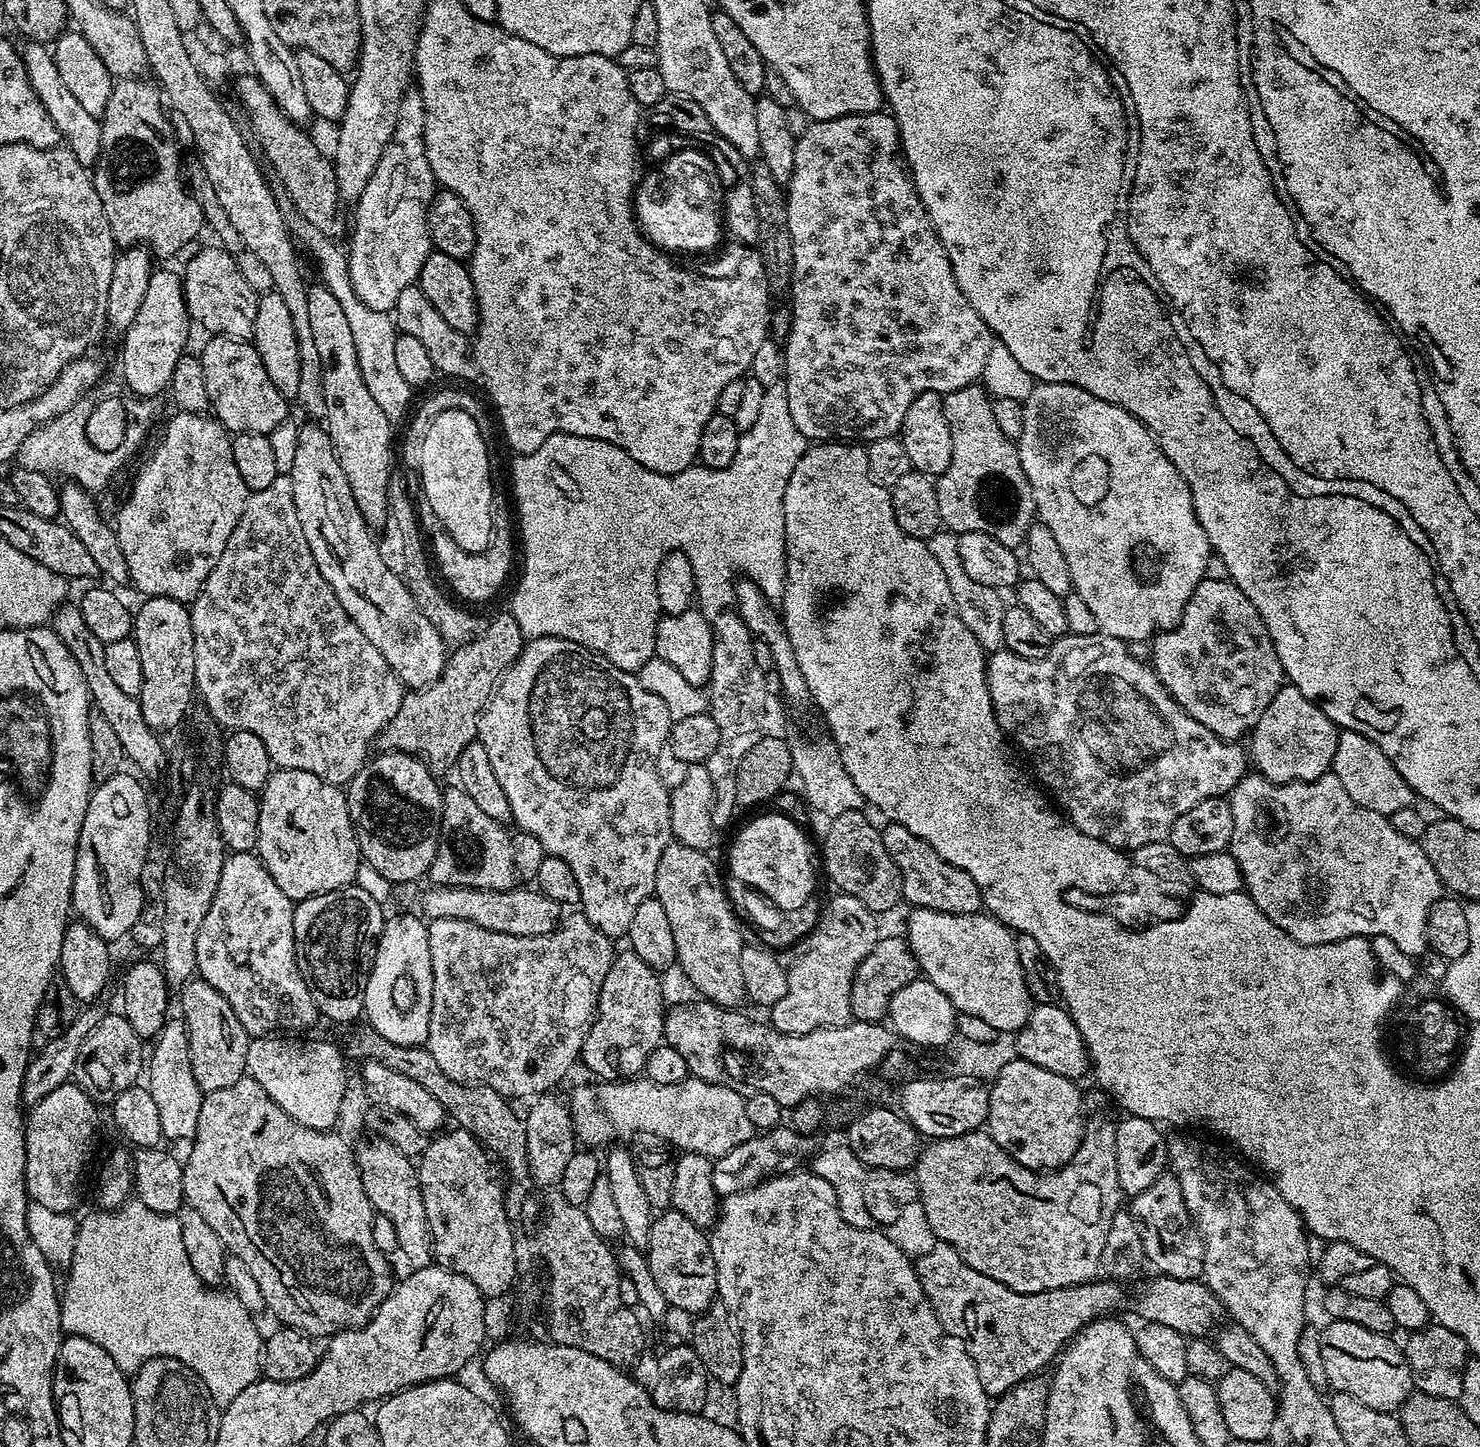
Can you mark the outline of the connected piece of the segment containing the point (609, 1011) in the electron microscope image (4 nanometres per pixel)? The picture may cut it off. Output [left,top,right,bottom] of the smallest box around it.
[580,951,666,1081]

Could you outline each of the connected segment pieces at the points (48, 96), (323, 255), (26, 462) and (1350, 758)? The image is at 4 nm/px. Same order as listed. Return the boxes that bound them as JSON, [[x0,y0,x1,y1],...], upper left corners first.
[[22,42,102,169],[285,211,414,422],[15,379,156,494],[1331,730,1416,817]]

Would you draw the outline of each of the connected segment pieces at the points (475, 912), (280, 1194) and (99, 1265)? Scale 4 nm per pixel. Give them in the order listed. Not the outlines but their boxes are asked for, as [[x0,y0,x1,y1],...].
[[420,886,562,938],[182,1074,394,1338],[26,1198,264,1408]]

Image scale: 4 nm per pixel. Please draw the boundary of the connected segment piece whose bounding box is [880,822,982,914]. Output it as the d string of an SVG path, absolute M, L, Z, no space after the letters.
M891 822L883 825L880 837L882 842L886 842L886 854L890 854L890 858L894 858L894 866L898 866L904 891L903 899L909 900L909 905L950 914L981 911L980 891L974 878L970 878L966 870L958 870L958 866L950 866L946 858L934 854L934 846L910 834L906 826L898 826Z

